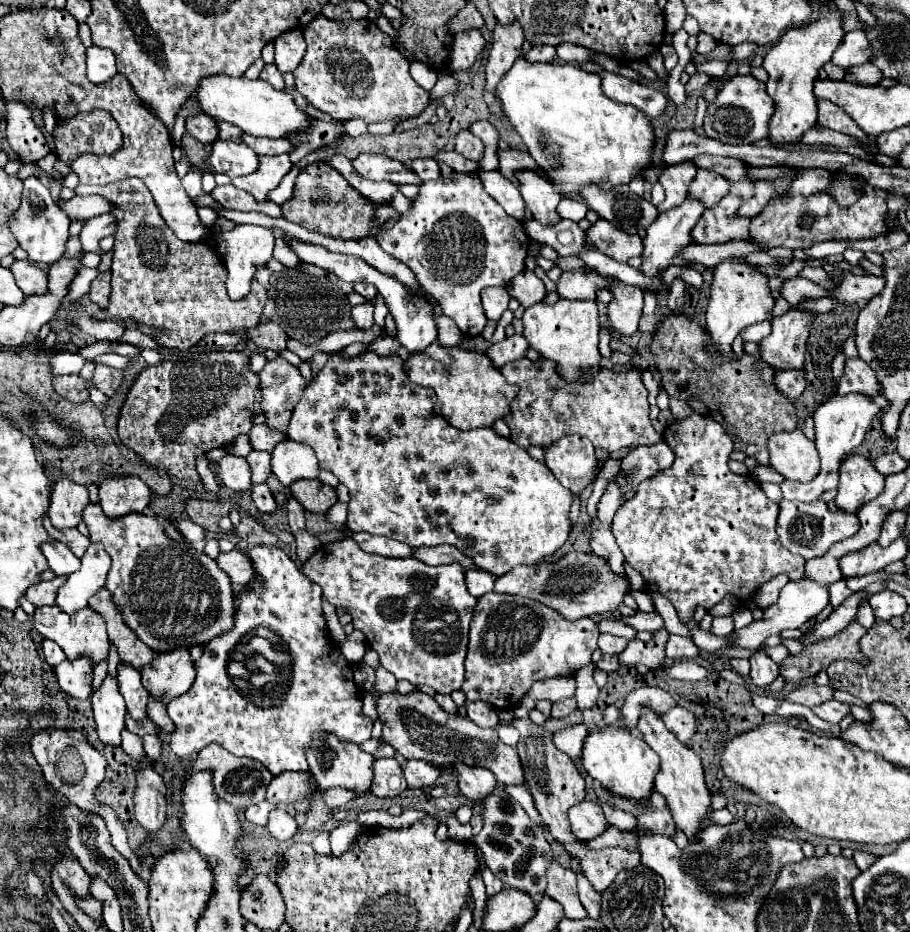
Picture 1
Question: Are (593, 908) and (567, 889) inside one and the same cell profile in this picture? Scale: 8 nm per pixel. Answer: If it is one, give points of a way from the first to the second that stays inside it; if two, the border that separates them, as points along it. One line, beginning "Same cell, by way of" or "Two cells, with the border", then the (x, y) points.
Two cells, with the border (576, 874), (578, 896), (580, 897), (581, 903), (583, 904), (583, 907), (585, 907), (588, 916)

